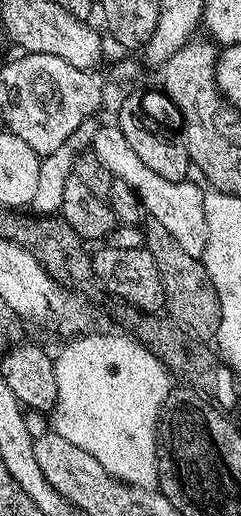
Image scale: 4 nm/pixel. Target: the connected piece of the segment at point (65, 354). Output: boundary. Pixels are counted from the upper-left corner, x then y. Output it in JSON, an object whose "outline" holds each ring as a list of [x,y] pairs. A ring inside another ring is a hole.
{"outline":[[[84,333],[72,339],[55,356],[58,395],[54,416],[55,434],[66,437],[78,449],[86,449],[106,473],[132,487],[156,487],[156,425],[170,390],[170,374],[158,357],[127,334],[92,335]]]}

